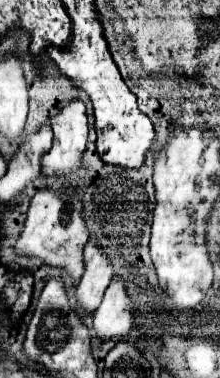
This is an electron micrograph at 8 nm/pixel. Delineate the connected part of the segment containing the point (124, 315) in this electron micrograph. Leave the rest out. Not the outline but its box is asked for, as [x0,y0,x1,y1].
[93,275,133,339]

